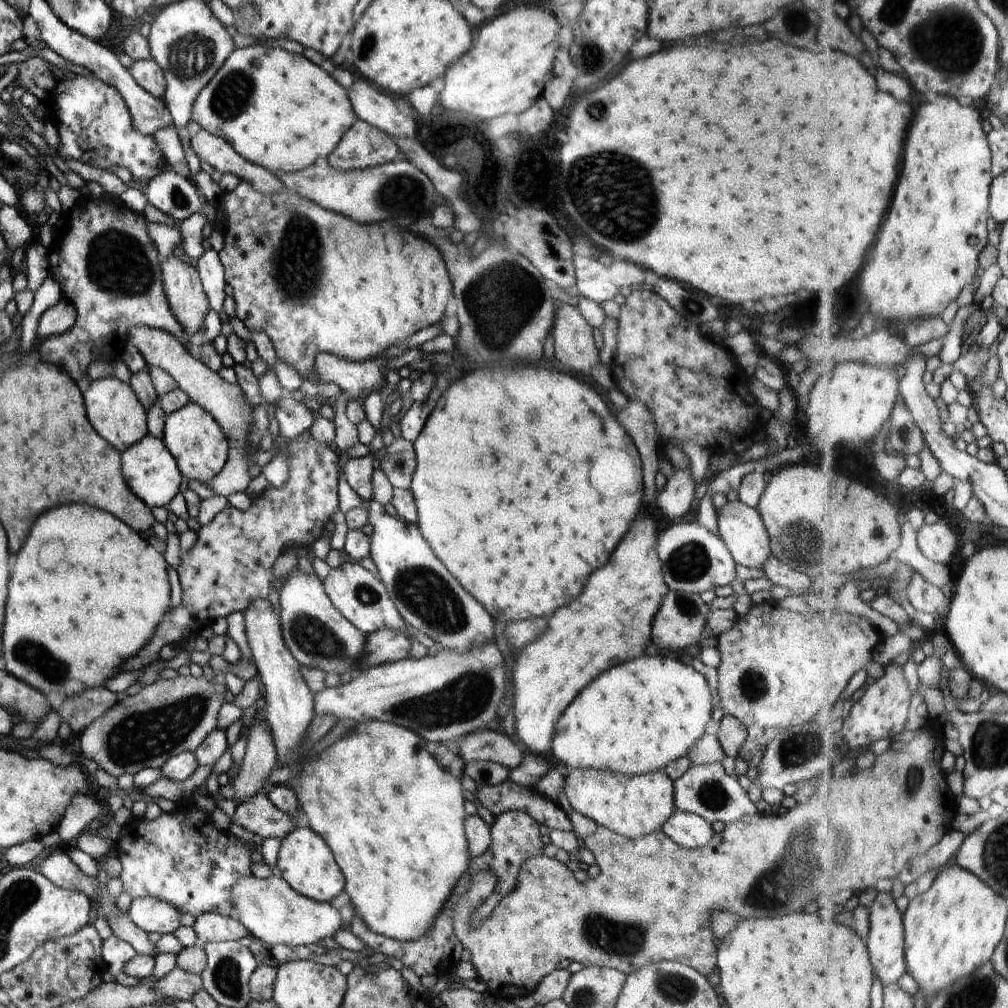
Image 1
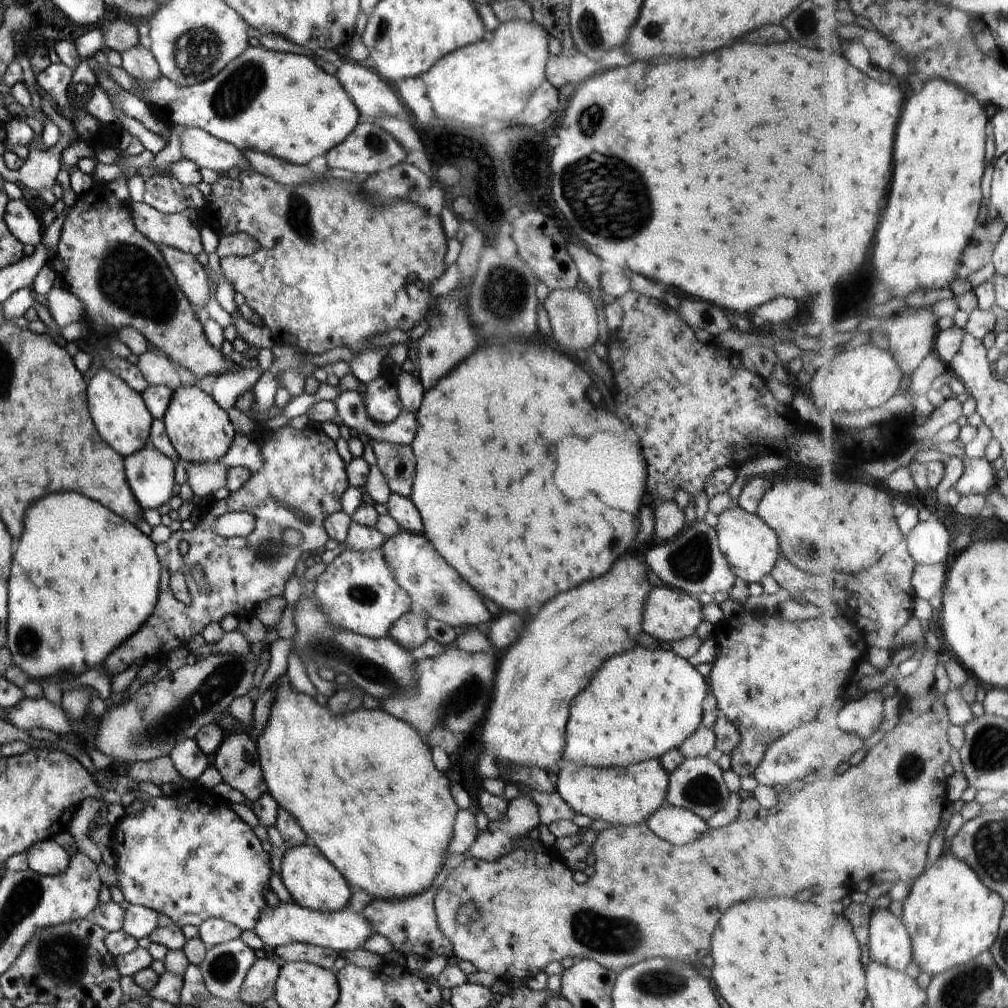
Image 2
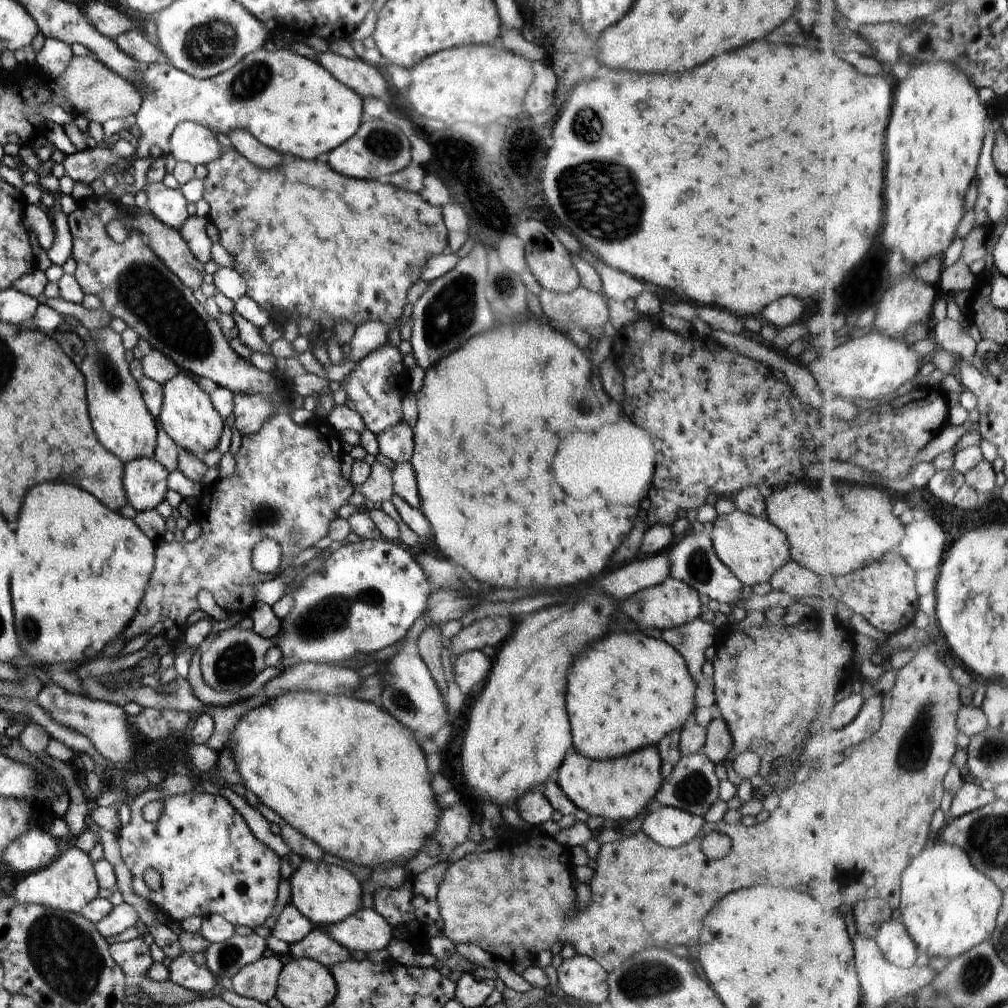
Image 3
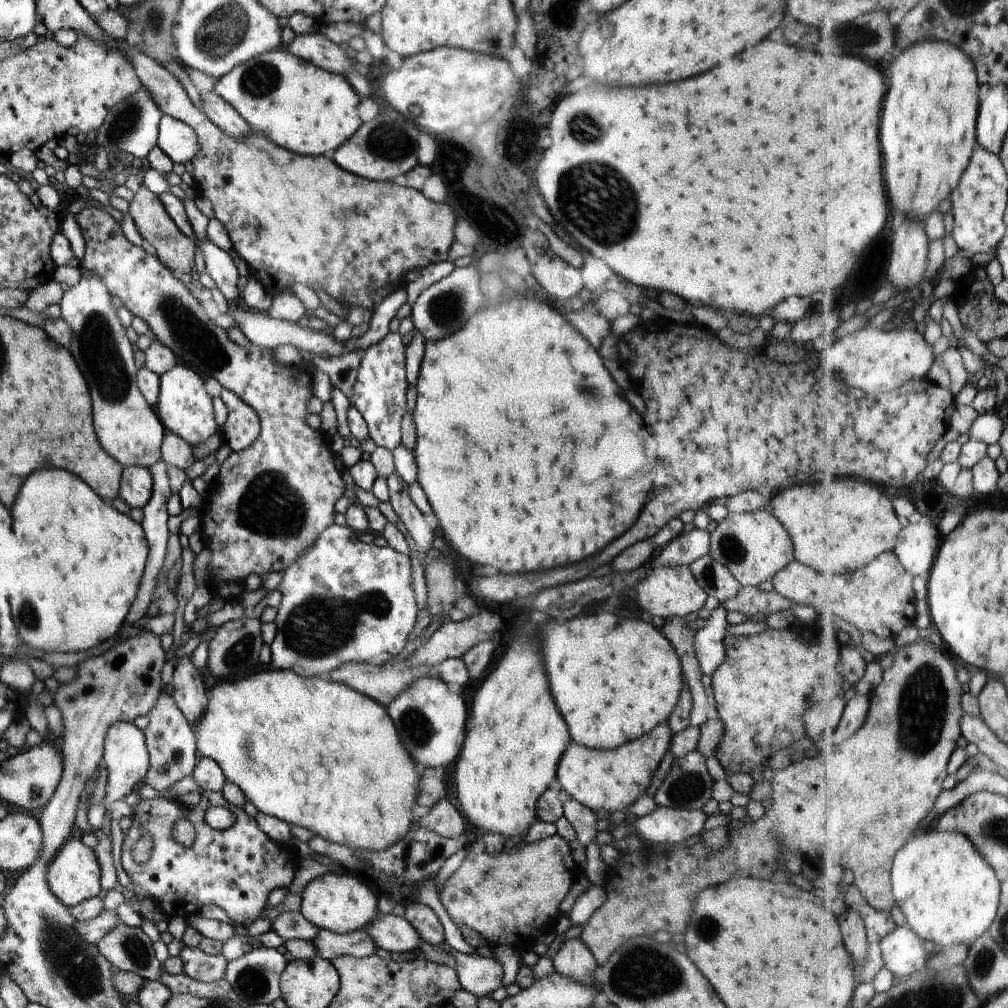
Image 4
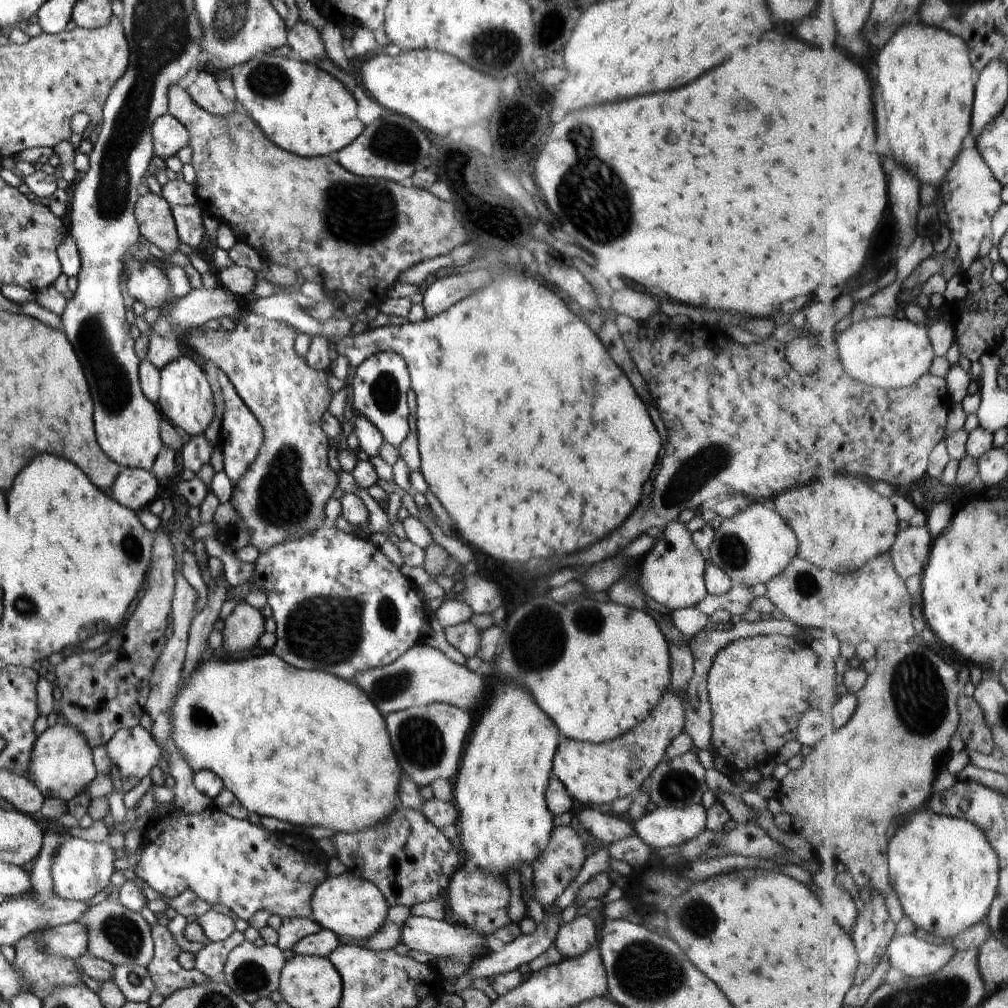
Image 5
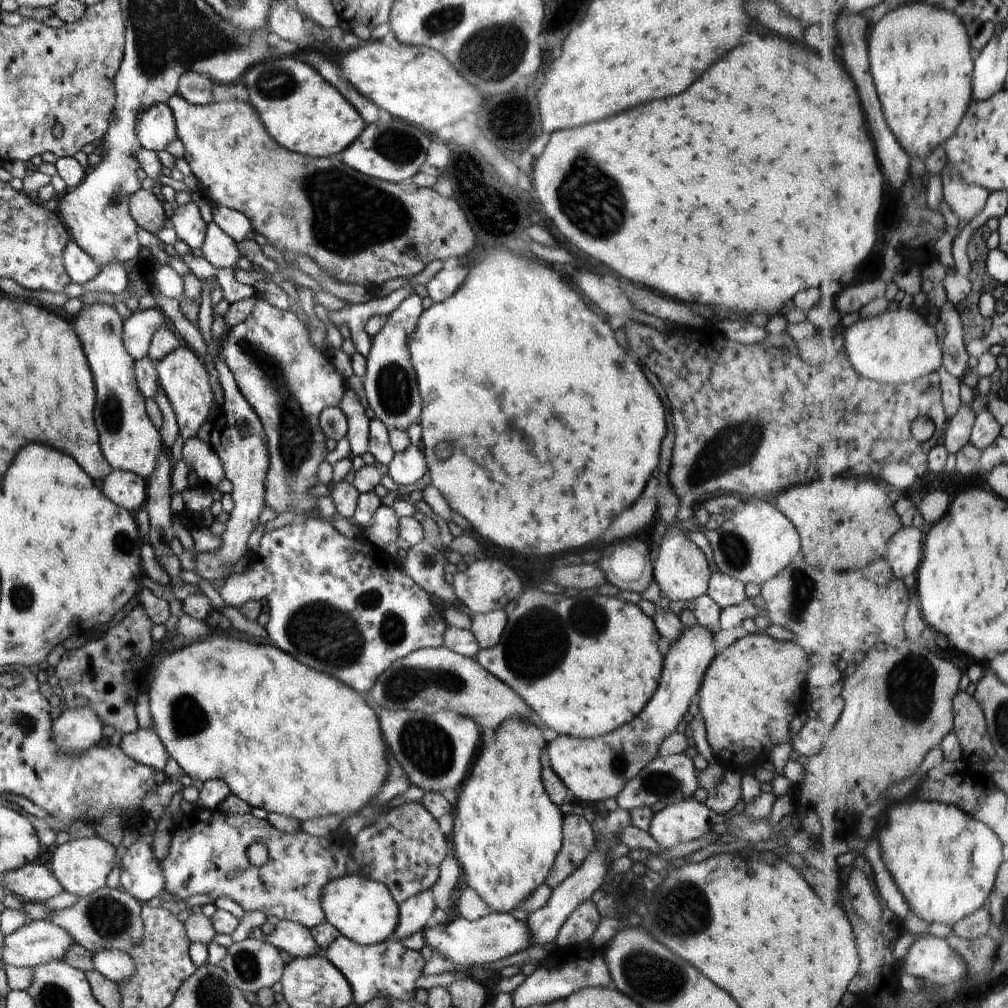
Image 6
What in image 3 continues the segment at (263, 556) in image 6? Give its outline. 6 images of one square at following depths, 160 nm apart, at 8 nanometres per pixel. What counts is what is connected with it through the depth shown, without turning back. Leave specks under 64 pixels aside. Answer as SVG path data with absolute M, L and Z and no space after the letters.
M336 517L329 524L329 536L334 540L344 543L336 552L326 560L322 570L309 575L302 581L296 592L294 592L294 606L281 621L281 630L284 637L277 646L283 654L281 662L273 668L265 668L257 674L257 678L252 685L246 685L236 692L218 692L210 688L202 678L200 672L200 661L203 648L197 648L192 658L190 658L189 672L186 679L190 683L194 695L205 704L226 707L237 701L243 701L253 697L263 690L263 686L276 675L283 673L284 669L294 667L299 662L309 663L334 663L349 664L353 662L355 653L363 652L368 655L376 650L382 650L386 646L396 644L407 634L414 624L414 621L425 609L427 598L437 587L424 576L422 569L410 555L409 551L402 545L393 543L388 539L377 541L360 539L355 543L345 542L348 534L351 533L350 525L346 519Z

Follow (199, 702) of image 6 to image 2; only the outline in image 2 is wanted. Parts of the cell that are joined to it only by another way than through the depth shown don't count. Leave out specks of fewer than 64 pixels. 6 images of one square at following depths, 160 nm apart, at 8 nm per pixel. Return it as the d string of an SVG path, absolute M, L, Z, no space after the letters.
M286 674L279 683L266 726L255 740L267 792L278 806L292 813L354 891L364 890L372 900L390 900L429 889L445 865L459 807L450 794L452 784L434 768L430 749L419 732L380 709L359 708L334 716L315 697L293 689Z

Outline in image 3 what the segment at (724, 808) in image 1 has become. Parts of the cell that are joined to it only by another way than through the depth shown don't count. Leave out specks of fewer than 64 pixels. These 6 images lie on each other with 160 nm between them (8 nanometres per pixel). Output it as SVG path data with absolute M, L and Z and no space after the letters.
M702 752L689 757L681 757L670 776L663 779L662 786L655 796L655 804L674 807L704 817L704 814L710 810L710 806L718 800L719 781L715 764Z

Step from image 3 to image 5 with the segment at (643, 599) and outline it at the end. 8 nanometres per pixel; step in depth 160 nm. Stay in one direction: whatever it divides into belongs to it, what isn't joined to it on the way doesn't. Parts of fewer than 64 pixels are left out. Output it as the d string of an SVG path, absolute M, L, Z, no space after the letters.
M676 521L664 527L662 538L657 538L653 548L644 555L642 568L636 570L637 584L645 596L672 611L695 607L708 595L703 579L707 563L707 556L695 547L691 532L686 525Z

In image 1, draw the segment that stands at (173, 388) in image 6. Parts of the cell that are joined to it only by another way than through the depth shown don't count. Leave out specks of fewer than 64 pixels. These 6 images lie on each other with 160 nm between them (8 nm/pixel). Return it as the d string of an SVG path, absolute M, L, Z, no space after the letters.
M190 401L184 408L166 415L162 439L186 480L206 484L227 461L229 444L223 431L213 417L195 402Z

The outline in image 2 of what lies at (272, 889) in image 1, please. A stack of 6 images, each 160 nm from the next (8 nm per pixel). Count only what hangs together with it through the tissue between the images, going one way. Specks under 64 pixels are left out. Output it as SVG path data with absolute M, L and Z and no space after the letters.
M293 900L286 904L279 902L278 906L274 908L267 906L260 913L253 931L265 949L275 949L288 943L306 943L324 948L328 947L339 954L345 950L359 948L364 940L376 934L375 929L371 927L363 915L354 913L349 906L336 912L320 912L301 907Z

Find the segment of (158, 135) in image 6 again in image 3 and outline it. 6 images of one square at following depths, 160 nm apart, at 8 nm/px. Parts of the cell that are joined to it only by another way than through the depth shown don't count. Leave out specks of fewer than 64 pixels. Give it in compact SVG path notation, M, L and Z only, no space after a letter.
M184 121L174 127L166 153L172 154L176 161L207 165L221 157L221 146L210 129Z

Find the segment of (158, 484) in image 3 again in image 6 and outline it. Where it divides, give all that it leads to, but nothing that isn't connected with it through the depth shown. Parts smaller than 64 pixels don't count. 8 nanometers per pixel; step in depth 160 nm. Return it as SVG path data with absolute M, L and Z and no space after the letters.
M113 470L99 485L112 502L132 513L141 509L147 499L147 479L133 472Z

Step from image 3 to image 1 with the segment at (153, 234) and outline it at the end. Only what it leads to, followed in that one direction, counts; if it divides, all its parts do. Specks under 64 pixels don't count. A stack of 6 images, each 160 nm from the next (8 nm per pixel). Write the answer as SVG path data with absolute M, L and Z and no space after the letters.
M170 255L161 263L161 279L168 306L181 324L184 334L191 335L204 330L205 316L211 308L195 267L190 265L185 257Z

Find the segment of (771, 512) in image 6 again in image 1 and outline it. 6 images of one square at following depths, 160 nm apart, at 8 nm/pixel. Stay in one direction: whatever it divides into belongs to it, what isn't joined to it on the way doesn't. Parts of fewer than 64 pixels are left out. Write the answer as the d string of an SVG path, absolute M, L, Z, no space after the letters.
M727 500L726 504L716 512L719 537L726 543L736 564L746 568L761 569L771 555L769 534L761 514L740 500Z

